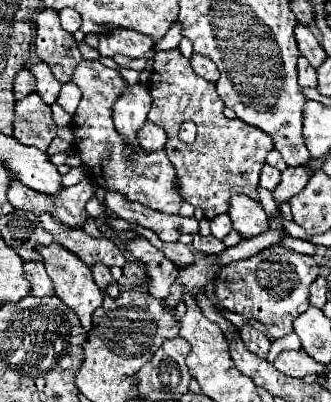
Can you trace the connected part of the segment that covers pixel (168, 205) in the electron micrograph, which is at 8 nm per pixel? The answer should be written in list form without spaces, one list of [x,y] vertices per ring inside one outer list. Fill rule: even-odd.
[[[82,61],[72,79],[80,91],[82,101],[72,121],[74,149],[82,157],[82,163],[90,169],[92,179],[106,191],[118,191],[128,201],[138,201],[160,213],[178,213],[182,197],[174,187],[176,171],[164,151],[144,151],[142,147],[130,147],[116,131],[112,121],[114,99],[124,91],[126,81],[114,71],[104,67],[100,61]]]

